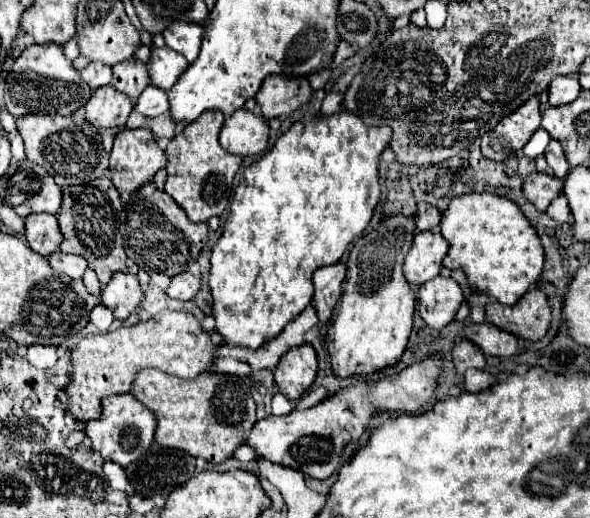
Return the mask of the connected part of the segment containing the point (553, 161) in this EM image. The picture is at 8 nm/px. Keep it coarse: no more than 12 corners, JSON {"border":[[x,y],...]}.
{"border":[[551,140],[545,150],[549,172],[565,178],[569,164],[561,144]]}

